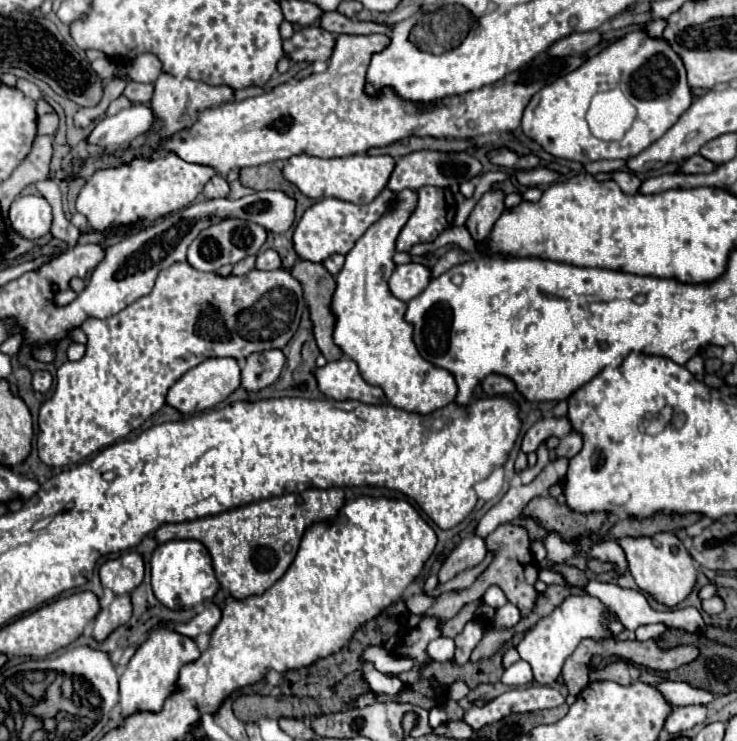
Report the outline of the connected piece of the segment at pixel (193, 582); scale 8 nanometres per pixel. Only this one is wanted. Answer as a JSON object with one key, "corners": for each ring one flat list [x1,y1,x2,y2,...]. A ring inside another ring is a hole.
{"corners":[[193,539,161,543,151,557,151,585,161,605,173,609,175,599,181,599,181,609,191,609,203,601,209,601,219,591,209,551]]}

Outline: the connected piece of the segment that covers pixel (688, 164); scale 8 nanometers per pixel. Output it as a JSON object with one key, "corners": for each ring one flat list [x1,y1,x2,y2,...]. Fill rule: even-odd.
{"corners":[[693,155,683,165,679,165,681,173,711,173,713,169,717,169,717,167,711,161,707,161,705,157,701,157,701,155]]}

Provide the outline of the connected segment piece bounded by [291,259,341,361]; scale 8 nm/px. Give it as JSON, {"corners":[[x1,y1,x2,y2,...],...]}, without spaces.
{"corners":[[299,259,291,267,291,275,303,287,317,347,321,349,321,353,325,355,327,361,339,359,341,349,337,349,337,345,333,345,333,313,329,309,335,279,323,267,323,263,313,263,313,261,305,261,305,259]]}

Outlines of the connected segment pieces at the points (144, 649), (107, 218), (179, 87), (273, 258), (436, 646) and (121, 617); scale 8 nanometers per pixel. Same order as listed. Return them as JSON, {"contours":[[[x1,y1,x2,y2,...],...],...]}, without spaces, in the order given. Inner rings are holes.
{"contours":[[[161,625,161,629,155,629,153,633,149,633,147,641,137,649,137,653,127,663,127,667,123,669,121,679,119,679,121,721,139,711,151,711,151,713,161,711,165,699,177,691,181,667,187,663,195,663,199,659,199,655,201,653,199,653,197,645,189,637,167,631,163,625]],[[153,157,153,161,133,161,133,165,123,165,121,169,99,169,79,193,77,211,99,231,115,225,129,225,141,217,157,221,161,215,169,215,193,203,213,175,213,169,189,165,179,157]],[[161,73,159,79,153,83,153,97,151,97,151,107,159,119,165,121,165,129,159,133,161,137,169,137,169,133,175,133,177,129,185,129,185,125,193,125,193,117,201,109,221,105,225,101,233,99,233,89,229,87,211,87,203,81,193,81,193,79,179,79,169,73]],[[267,249,267,251,259,253,259,257,257,257,257,267,259,267,259,269,267,269,267,271,279,269,279,267,281,267,281,257,279,257,279,253,273,251,273,249]],[[437,637,427,647,427,653,433,661,451,661,453,651,455,651,455,645,453,645,453,639,449,637]],[[129,595,115,597,107,609,99,611,99,615,95,619,93,637,97,641,103,641,113,629,117,629,119,625,123,625,123,623,129,621,131,611,133,611,133,605,131,605,131,597]]]}

